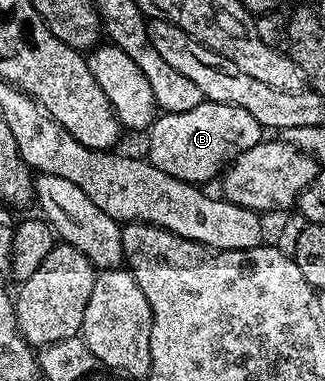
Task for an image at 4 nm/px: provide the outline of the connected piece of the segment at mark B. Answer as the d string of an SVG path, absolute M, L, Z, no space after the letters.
M204 102L193 106L193 110L160 115L151 125L149 135L146 155L157 170L186 184L203 186L215 175L216 179L228 162L260 144L265 130L257 118L253 118L249 110L241 110L241 106Z

